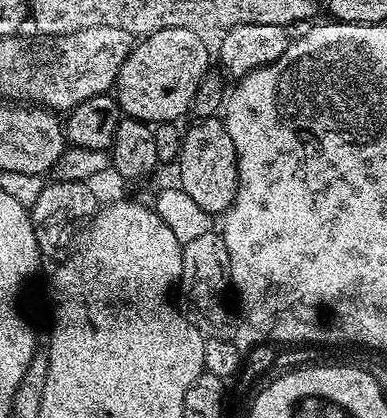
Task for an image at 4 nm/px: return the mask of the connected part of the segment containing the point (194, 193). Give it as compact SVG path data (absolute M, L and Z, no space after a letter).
M223 118L204 119L184 131L178 160L179 167L179 187L190 193L190 198L198 205L202 205L202 209L206 209L208 215L223 216L234 201L238 189L238 165L234 153L234 141L230 141L230 133L226 133Z

